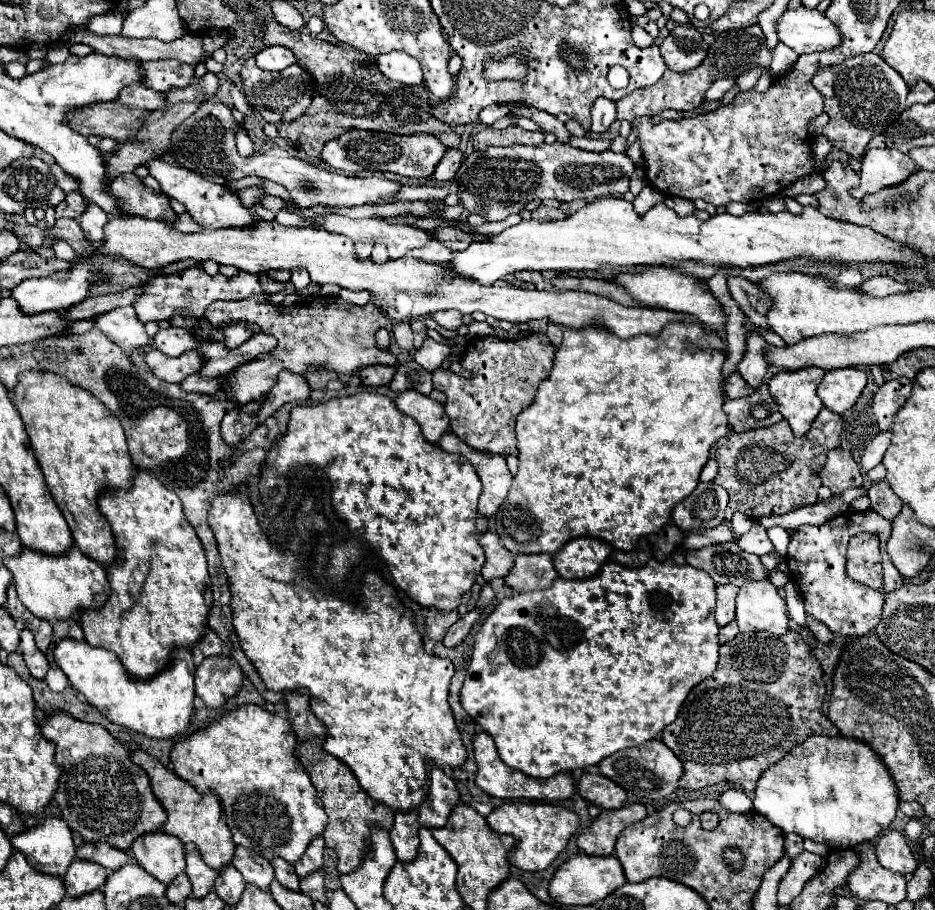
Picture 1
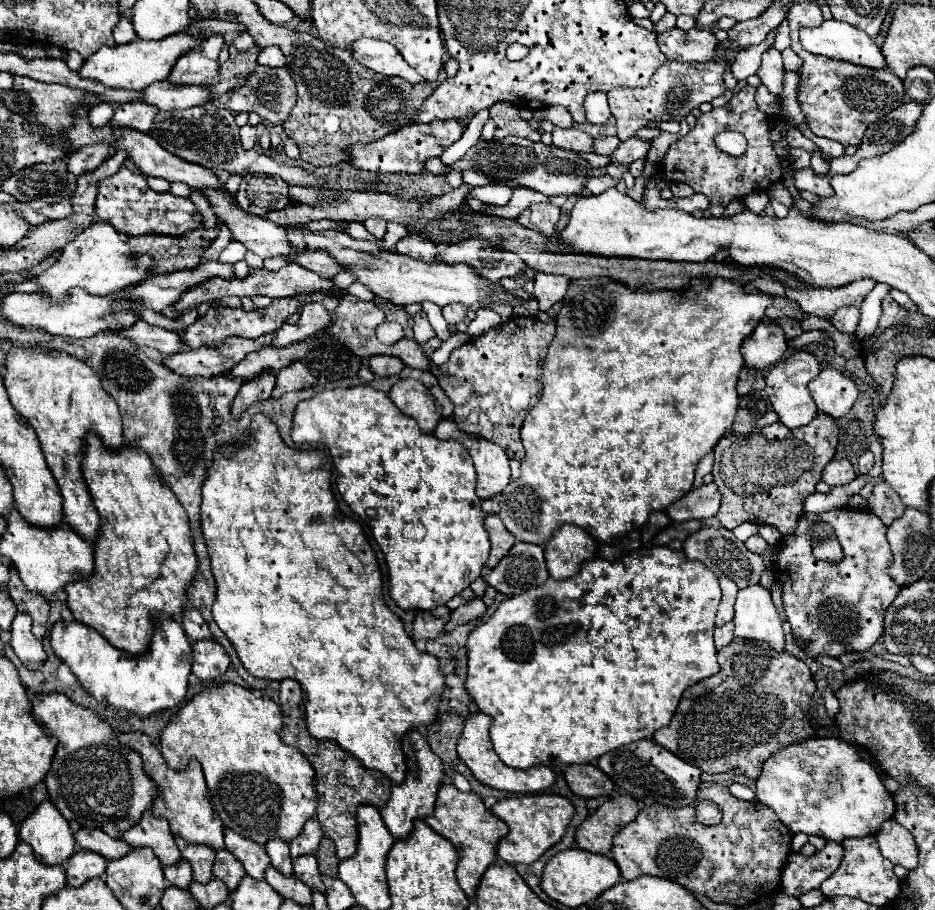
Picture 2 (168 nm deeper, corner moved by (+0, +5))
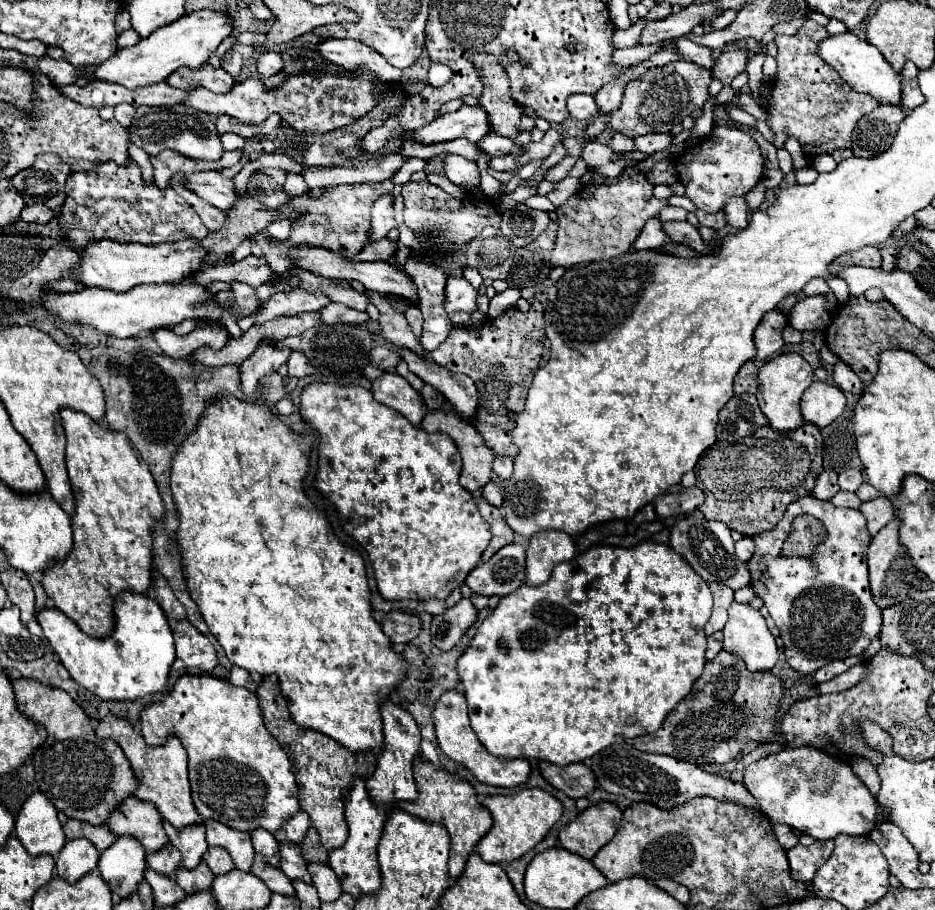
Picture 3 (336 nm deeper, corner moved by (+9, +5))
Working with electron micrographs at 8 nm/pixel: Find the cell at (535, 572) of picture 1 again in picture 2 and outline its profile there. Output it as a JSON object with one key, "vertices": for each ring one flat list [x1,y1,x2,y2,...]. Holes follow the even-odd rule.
{"vertices":[[517,542,511,552,485,576,487,584,507,596,523,594,541,586,549,578,543,548]]}

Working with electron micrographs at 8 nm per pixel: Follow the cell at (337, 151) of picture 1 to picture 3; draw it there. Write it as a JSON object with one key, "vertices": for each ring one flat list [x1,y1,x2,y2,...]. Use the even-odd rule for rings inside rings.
{"vertices":[[462,106,456,112,438,116,424,128,418,128,414,132,414,140,422,144,434,144,466,138,476,144,488,132,490,132,490,120,486,116,486,110,482,106]]}

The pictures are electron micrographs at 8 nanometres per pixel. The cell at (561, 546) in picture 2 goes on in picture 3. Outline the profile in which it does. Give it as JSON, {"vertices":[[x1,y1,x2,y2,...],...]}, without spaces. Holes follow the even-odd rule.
{"vertices":[[538,532,530,536,526,548,526,584,540,586,550,578,556,564,576,554,574,540,566,532]]}

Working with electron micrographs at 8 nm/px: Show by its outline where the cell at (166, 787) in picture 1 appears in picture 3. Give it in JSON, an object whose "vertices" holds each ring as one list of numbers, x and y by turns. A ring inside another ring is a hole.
{"vertices":[[104,716,102,720,96,722,96,734,102,738,112,738,120,744,124,750,126,758,132,764,132,770,138,780,138,788,134,792,136,798,152,802,160,816,166,818,174,828,182,830,190,824,202,822,202,816,198,816,192,796,190,796,190,784,188,784,188,760,186,760,186,750,180,744,176,736,168,736,168,740,162,746,146,746,142,740,142,734,124,718,118,716]]}

